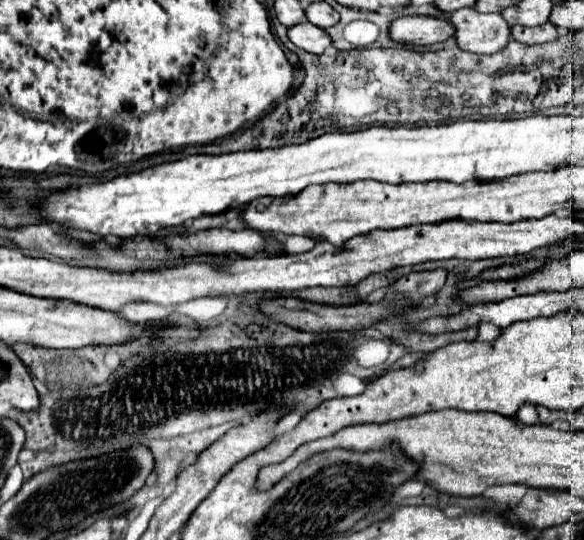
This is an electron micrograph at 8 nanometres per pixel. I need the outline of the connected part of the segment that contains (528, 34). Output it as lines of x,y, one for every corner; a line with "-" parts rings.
551,23
537,25
537,27
513,25
511,37
515,37
515,41
525,43
525,45
539,45
539,43
547,43
547,41
557,39
557,27
553,27

